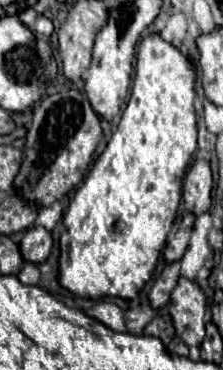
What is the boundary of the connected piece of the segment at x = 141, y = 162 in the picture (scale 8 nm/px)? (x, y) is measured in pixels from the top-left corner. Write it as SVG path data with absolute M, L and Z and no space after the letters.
M149 34L141 40L131 96L117 132L111 136L105 152L99 156L85 182L75 192L63 218L67 228L59 240L59 282L63 288L83 298L119 296L131 300L151 278L181 202L181 186L189 158L197 150L193 108L195 80L197 74L191 62L171 42L165 42L159 34Z

